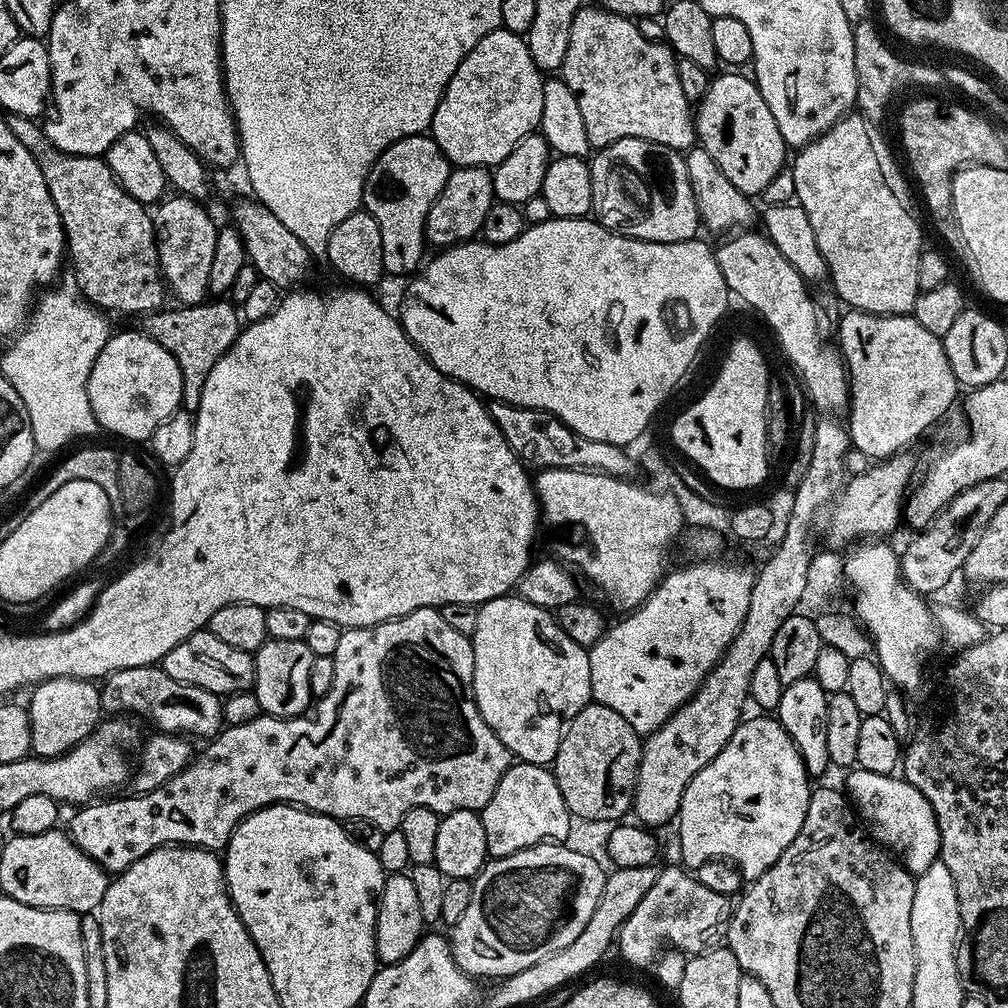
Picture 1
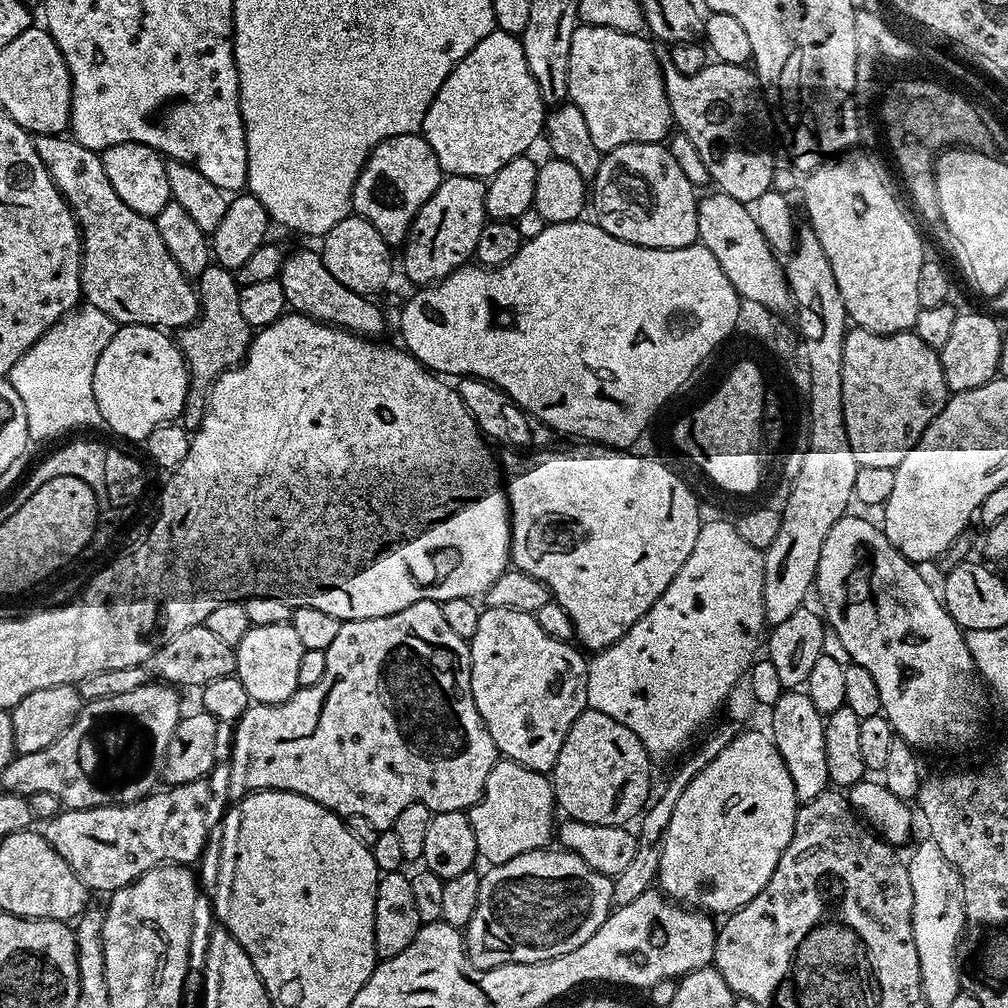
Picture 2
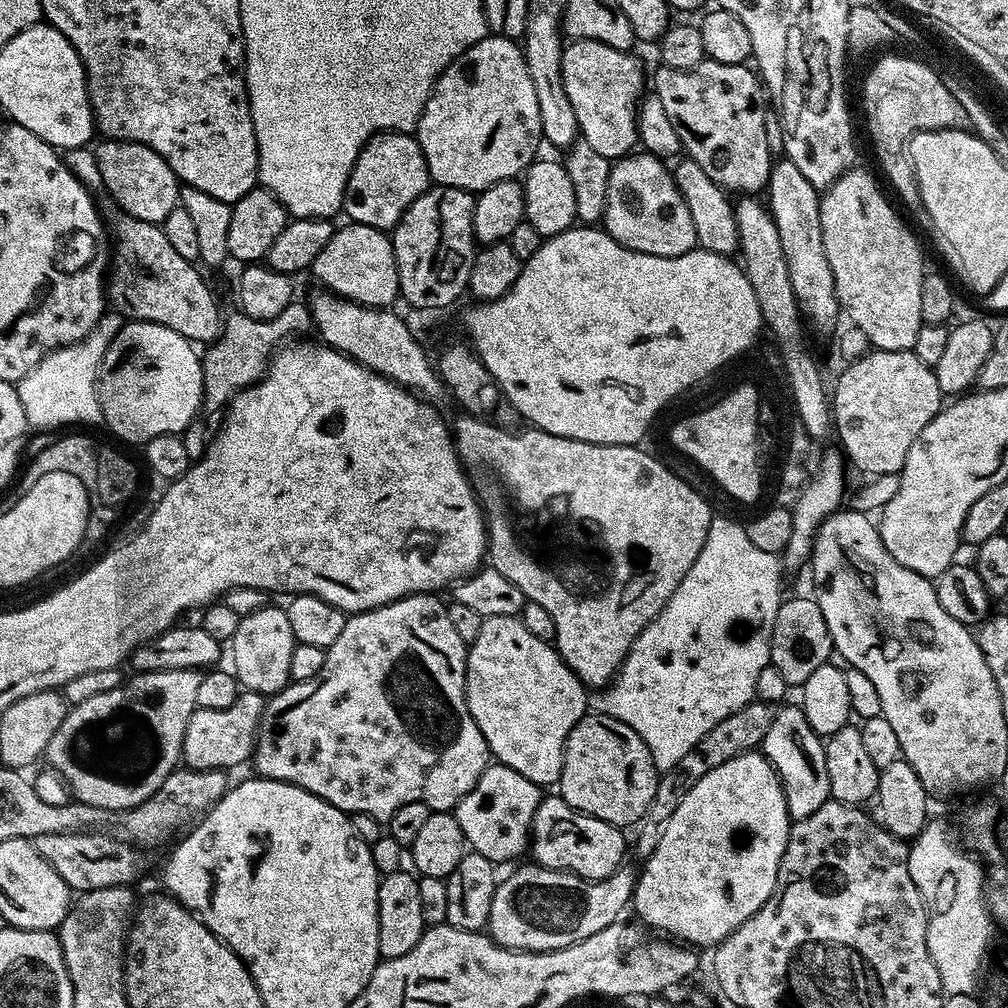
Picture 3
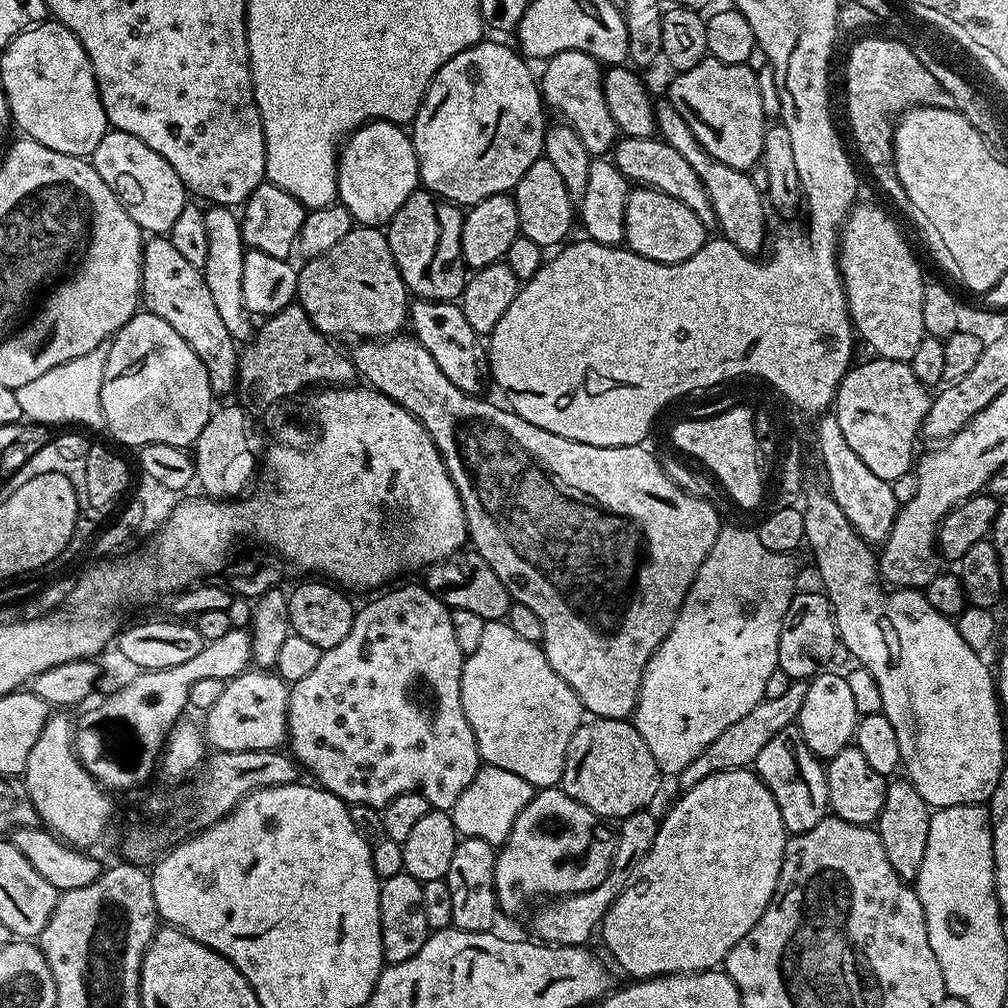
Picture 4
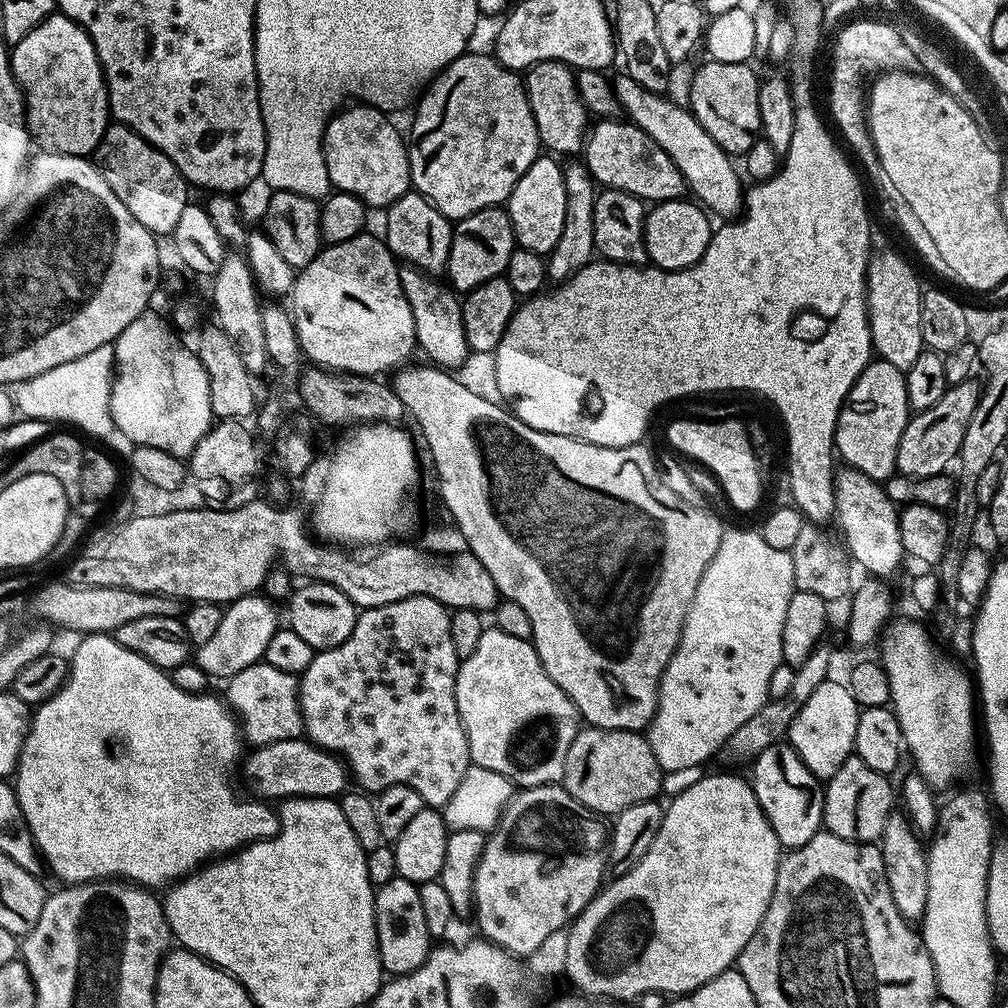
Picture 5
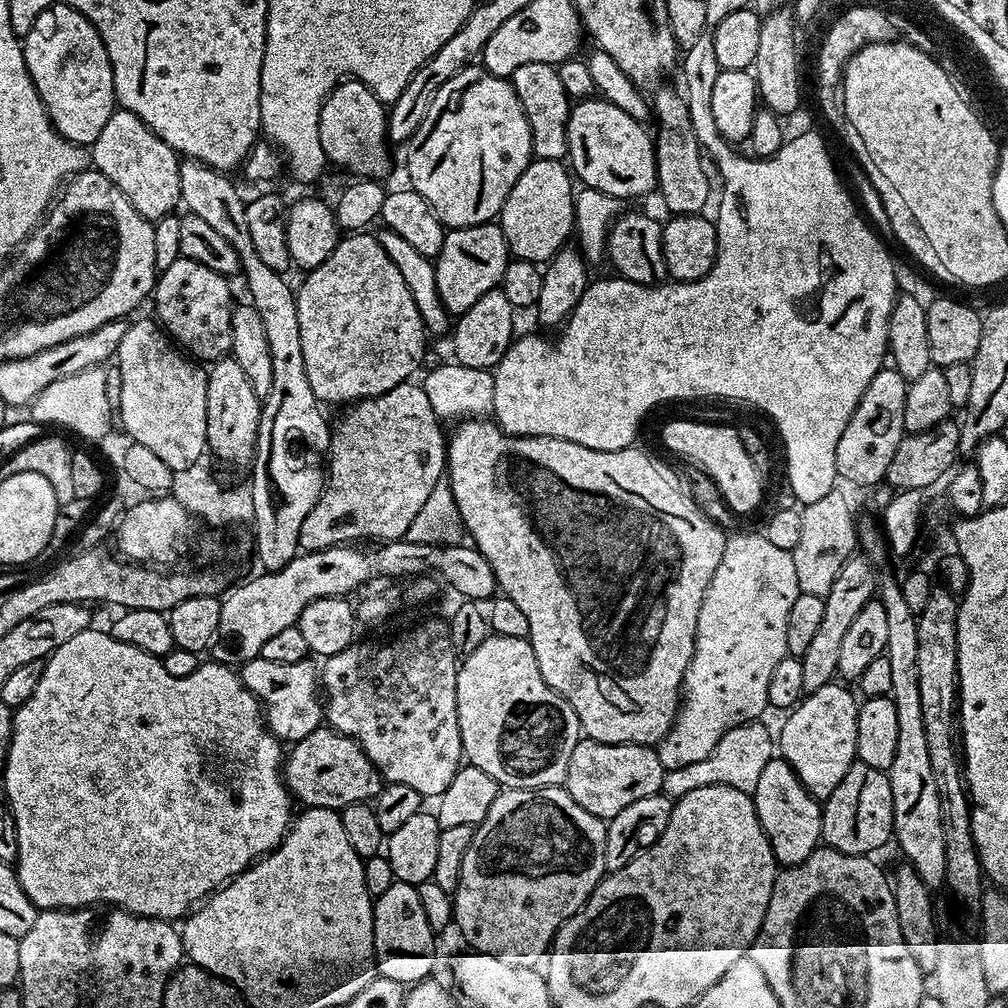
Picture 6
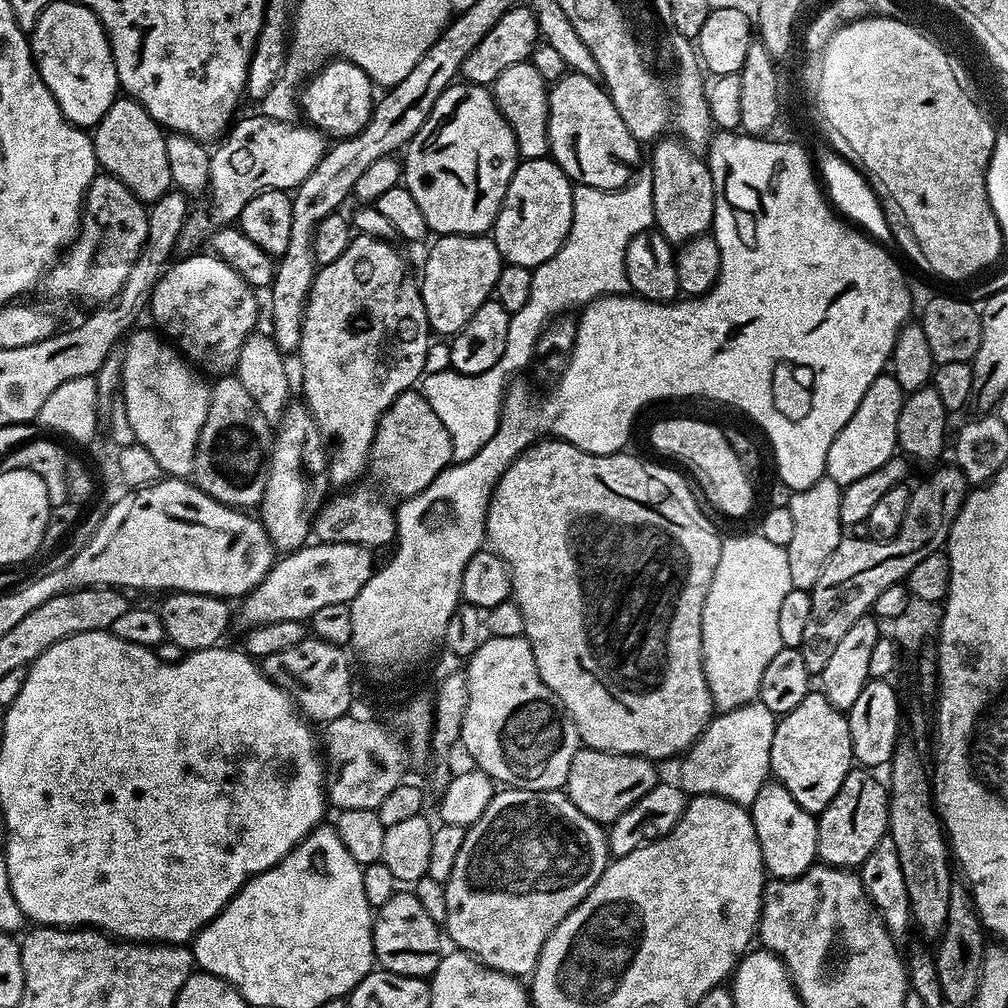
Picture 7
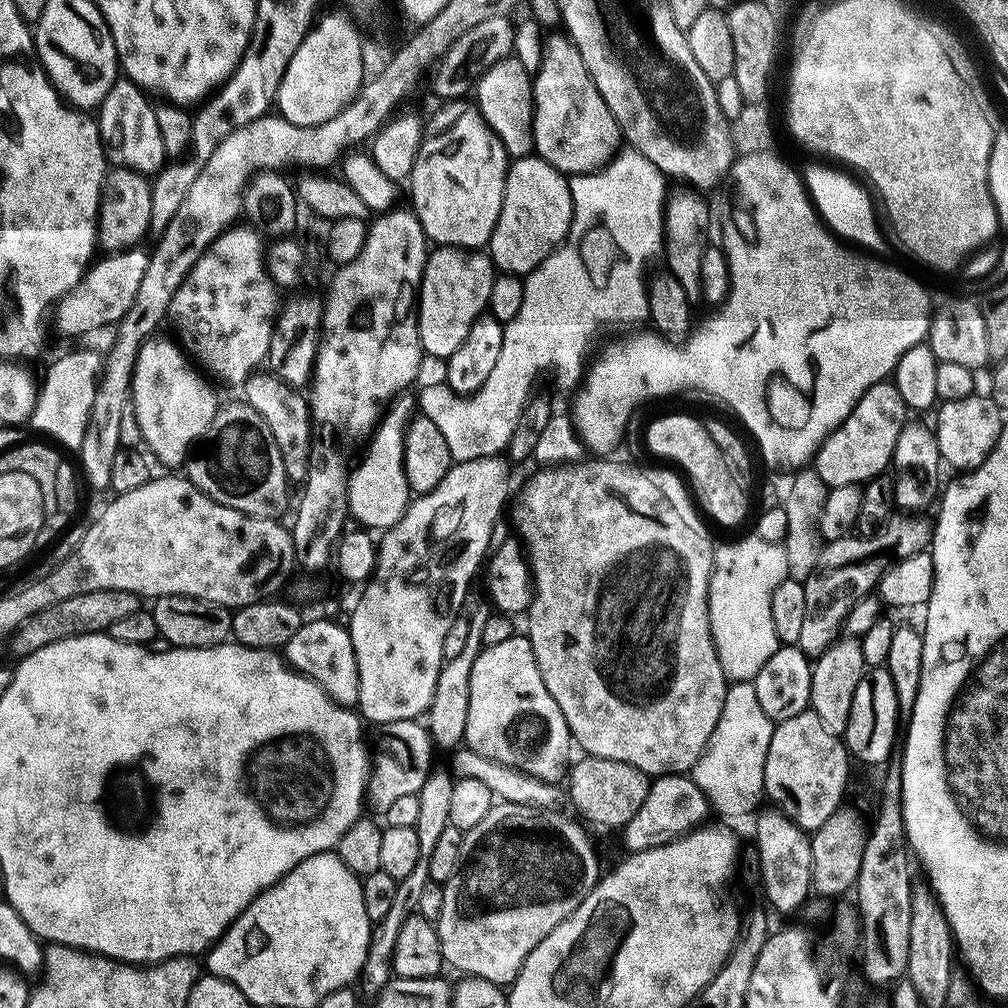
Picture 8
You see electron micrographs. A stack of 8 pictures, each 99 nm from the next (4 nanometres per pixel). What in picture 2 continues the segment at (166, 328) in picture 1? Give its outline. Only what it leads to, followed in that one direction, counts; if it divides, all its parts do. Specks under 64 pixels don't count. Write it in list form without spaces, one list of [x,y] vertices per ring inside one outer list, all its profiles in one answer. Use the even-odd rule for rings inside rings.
[[[215,262],[209,263],[208,269],[198,277],[200,314],[193,324],[179,329],[180,353],[184,356],[184,365],[188,367],[188,393],[178,420],[189,434],[197,432],[202,426],[213,382],[225,370],[241,363],[252,344],[254,329],[248,325],[246,318],[242,318],[242,310],[238,306],[240,289],[233,269]]]

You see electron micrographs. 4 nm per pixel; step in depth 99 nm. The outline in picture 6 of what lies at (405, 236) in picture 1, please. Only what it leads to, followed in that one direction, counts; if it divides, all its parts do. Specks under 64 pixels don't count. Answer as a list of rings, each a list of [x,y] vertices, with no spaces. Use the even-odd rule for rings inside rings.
[[[345,78],[324,99],[318,134],[322,150],[329,161],[353,172],[353,177],[383,181],[392,168],[388,157],[388,112],[386,105],[361,80]]]

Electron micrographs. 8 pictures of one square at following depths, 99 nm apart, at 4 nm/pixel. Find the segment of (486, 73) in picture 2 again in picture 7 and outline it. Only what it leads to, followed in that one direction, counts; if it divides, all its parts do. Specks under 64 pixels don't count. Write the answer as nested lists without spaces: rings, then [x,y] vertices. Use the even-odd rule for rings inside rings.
[[[453,82],[434,102],[433,110],[406,145],[402,157],[402,184],[414,194],[429,229],[442,236],[478,236],[496,223],[510,178],[514,174],[520,151],[516,135],[496,105],[496,98],[483,84]]]

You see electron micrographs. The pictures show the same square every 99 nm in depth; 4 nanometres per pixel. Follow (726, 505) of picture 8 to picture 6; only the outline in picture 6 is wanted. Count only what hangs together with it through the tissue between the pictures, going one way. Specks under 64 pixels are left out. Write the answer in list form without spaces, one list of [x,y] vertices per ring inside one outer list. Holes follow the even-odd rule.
[[[672,420],[664,428],[664,444],[676,456],[697,464],[716,483],[720,496],[736,512],[752,512],[764,496],[757,461],[746,452],[735,427],[703,424],[700,420]]]

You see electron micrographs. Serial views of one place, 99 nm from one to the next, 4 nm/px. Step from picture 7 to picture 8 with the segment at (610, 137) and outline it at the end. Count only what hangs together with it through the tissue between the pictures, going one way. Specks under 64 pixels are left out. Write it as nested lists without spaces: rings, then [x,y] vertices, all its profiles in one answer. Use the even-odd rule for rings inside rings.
[[[563,35],[547,37],[544,59],[532,82],[534,152],[569,177],[587,176],[608,167],[622,148],[620,127],[598,94],[576,45]]]

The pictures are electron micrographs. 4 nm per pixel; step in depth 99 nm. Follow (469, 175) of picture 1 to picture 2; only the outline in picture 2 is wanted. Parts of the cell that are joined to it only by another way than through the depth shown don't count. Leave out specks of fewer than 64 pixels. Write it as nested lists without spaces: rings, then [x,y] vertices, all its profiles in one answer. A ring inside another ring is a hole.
[[[445,175],[438,190],[434,190],[422,210],[418,210],[402,245],[404,272],[416,286],[431,286],[445,280],[475,257],[478,234],[482,234],[482,226],[489,219],[487,189],[487,183],[479,176]]]

